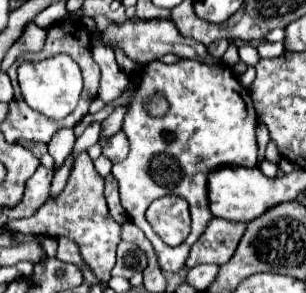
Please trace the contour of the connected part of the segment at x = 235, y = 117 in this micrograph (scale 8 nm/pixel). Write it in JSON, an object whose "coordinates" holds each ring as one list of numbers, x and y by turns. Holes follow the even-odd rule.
{"coordinates":[[180,58,176,64,162,64,158,60,144,66,138,76,138,90,128,104,128,114,124,118,124,134,130,144,126,160,114,164,112,174,120,186,120,202,128,212,130,220,144,230,146,238,152,242,160,268,164,272,178,272,184,268,186,258,194,242,202,236,212,212,208,208,208,174,224,166,258,166,256,158,256,124,258,116,250,100,250,94,238,84,238,78,228,66,204,66,196,60],[156,92,162,92,168,98,168,112,164,116,150,116,144,110,144,102,150,100],[172,130,176,138,172,142,164,140,164,132],[176,194,188,200,192,214,192,232,176,248,170,248,162,238,152,230,144,212,152,200]]}

